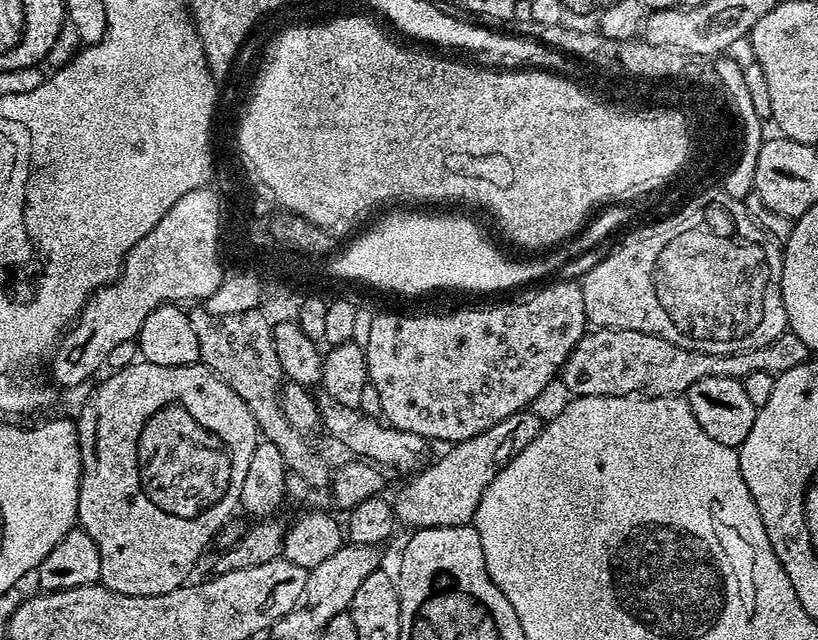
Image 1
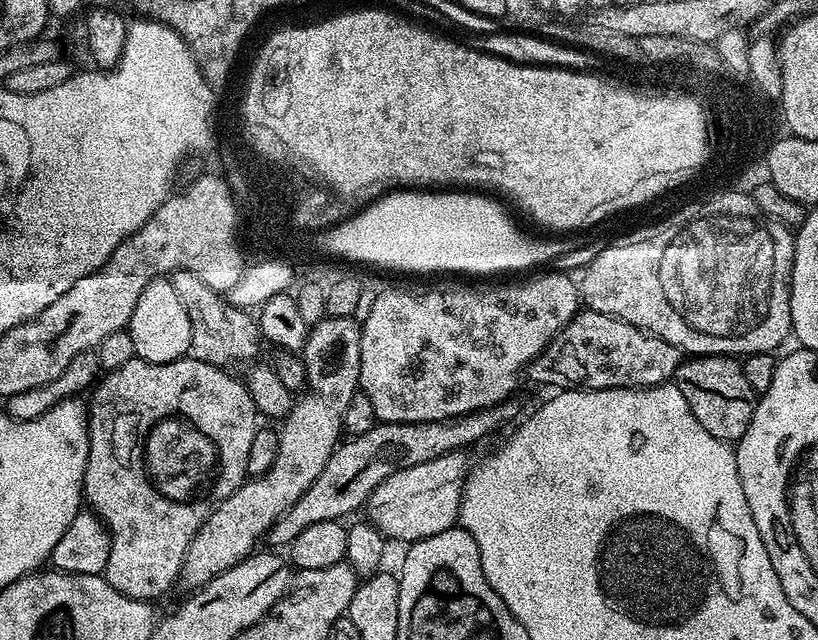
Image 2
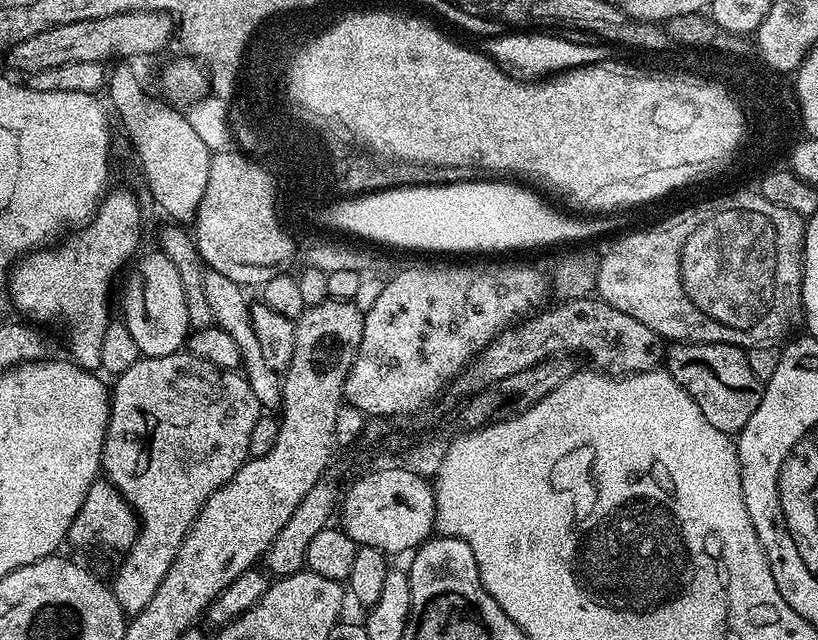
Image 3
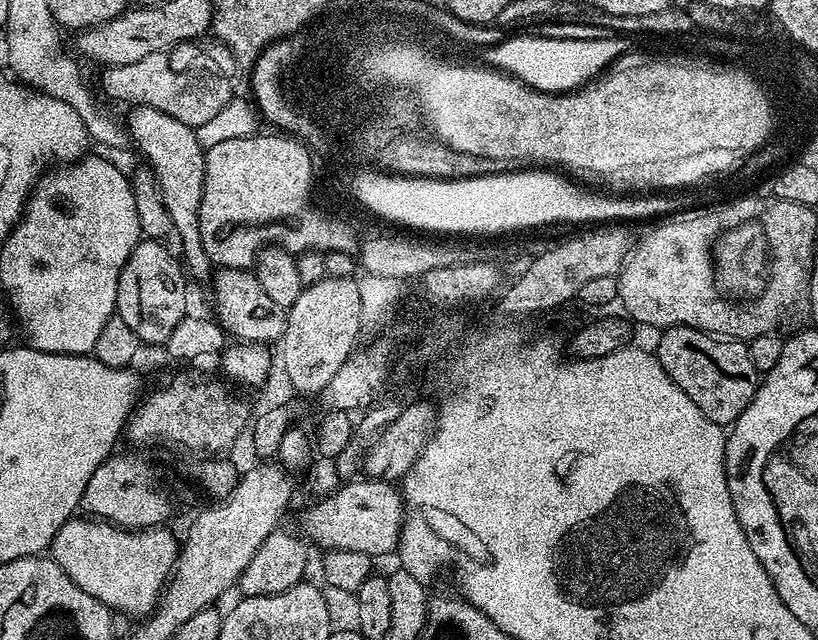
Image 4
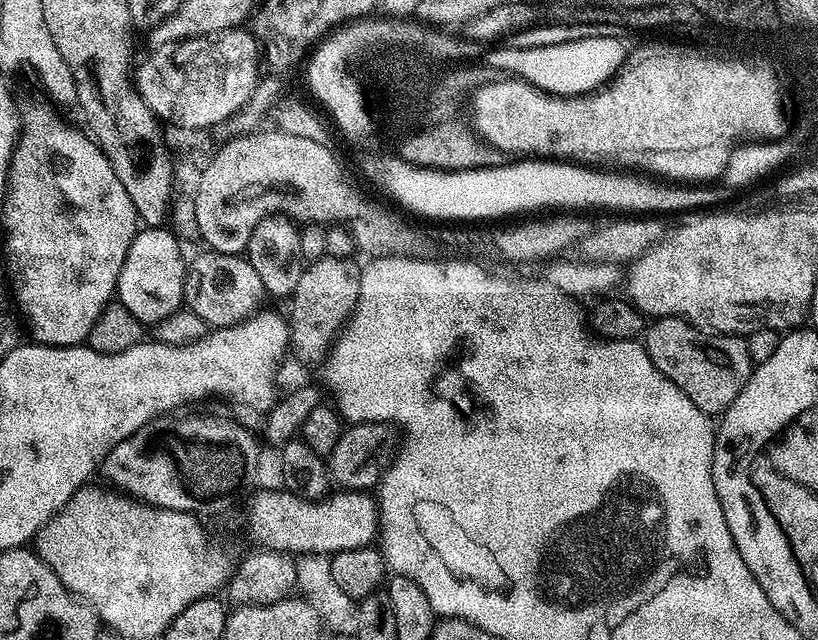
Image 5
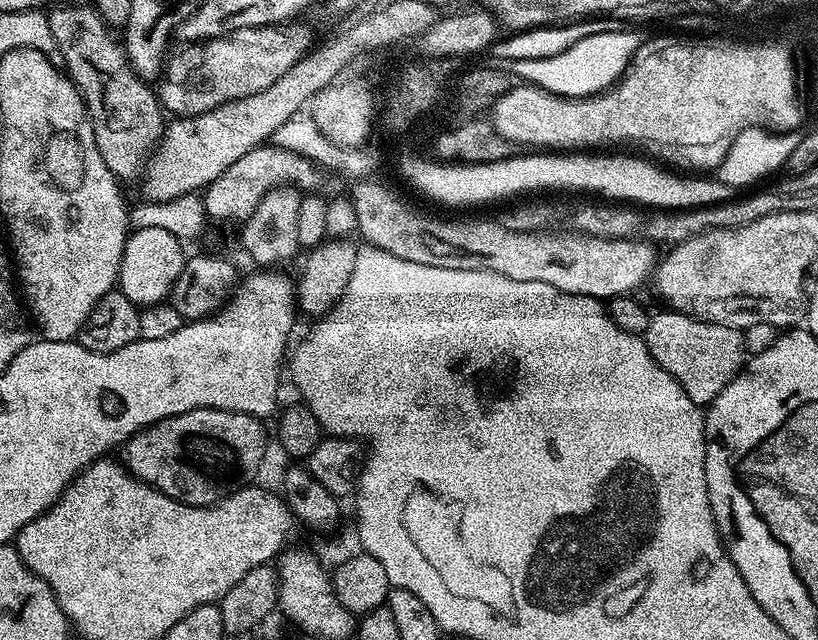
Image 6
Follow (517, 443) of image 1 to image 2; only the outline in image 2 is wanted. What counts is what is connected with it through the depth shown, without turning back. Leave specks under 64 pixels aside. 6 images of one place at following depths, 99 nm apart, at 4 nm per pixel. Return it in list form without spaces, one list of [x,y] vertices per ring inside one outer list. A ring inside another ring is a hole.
[[[463,451],[448,452],[442,458],[434,458],[418,466],[389,471],[368,500],[367,519],[385,537],[392,539],[393,536],[396,540],[404,540],[403,542],[430,538],[453,527],[460,515],[460,499],[470,471],[470,465],[464,461],[464,456]]]

